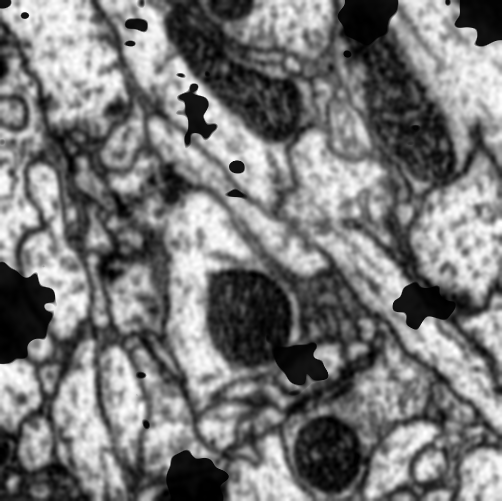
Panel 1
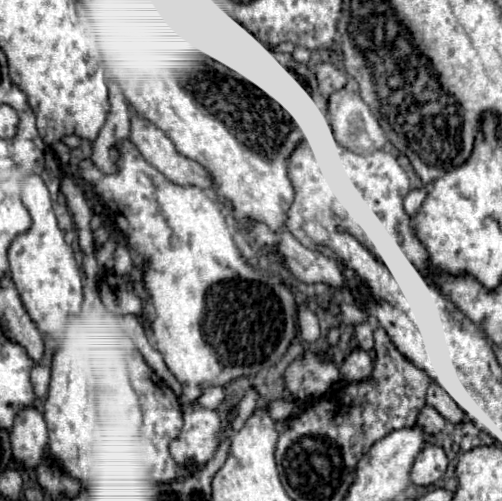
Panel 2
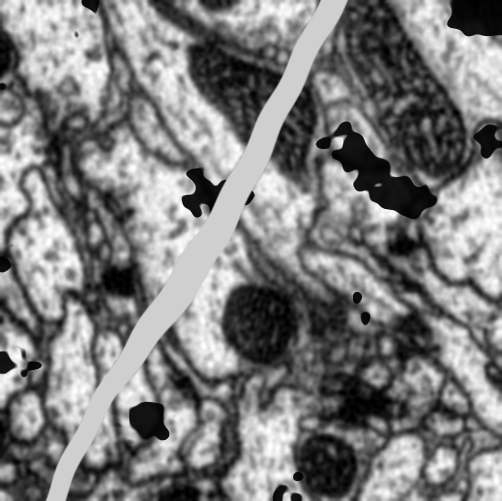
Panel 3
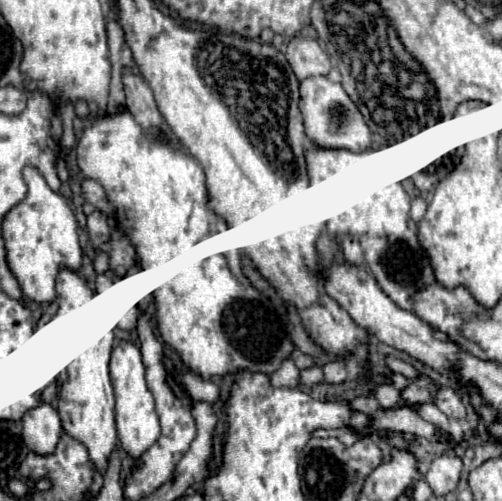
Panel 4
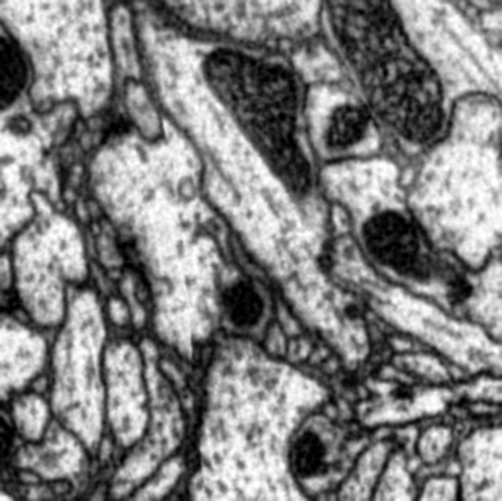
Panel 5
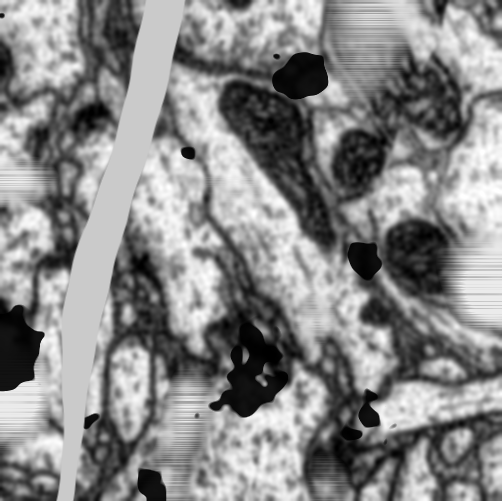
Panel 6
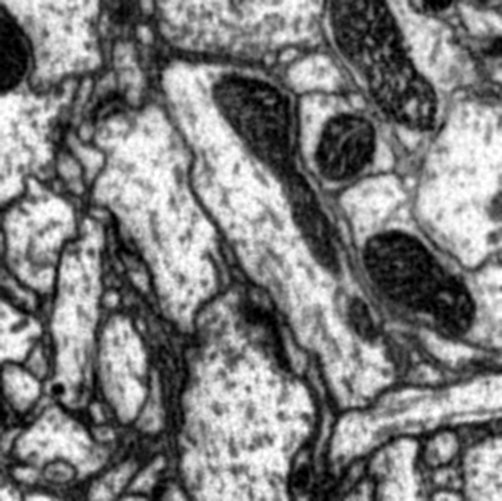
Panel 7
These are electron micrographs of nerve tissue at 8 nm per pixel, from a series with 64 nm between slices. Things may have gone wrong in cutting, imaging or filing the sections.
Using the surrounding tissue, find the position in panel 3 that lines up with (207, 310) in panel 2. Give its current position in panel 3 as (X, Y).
(228, 311)

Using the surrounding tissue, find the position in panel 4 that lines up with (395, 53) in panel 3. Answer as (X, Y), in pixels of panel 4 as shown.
(372, 30)

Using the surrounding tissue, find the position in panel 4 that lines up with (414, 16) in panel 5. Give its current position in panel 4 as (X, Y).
(409, 17)

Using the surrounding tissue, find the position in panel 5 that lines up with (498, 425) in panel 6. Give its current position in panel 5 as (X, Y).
(478, 420)

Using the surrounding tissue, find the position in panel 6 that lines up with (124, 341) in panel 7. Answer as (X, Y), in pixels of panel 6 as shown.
(134, 356)

